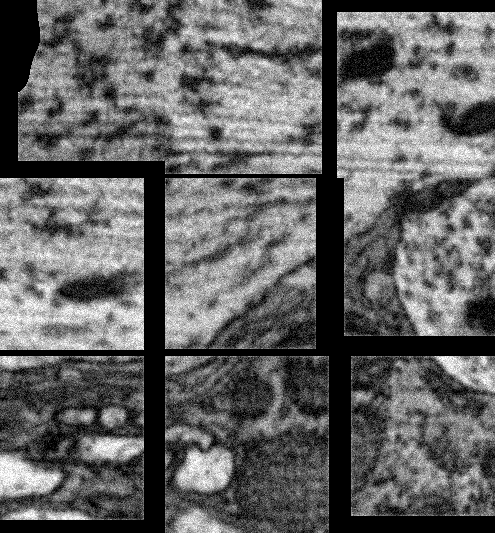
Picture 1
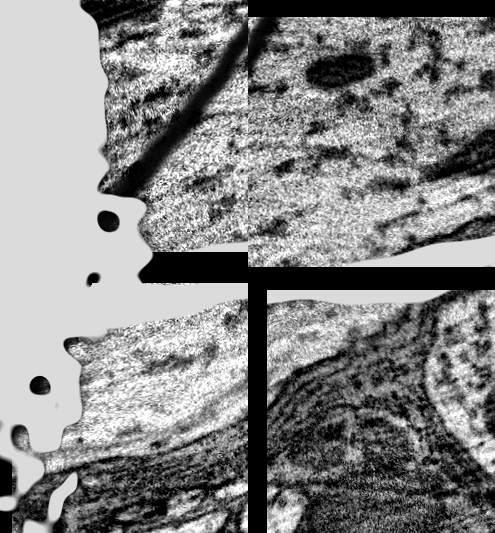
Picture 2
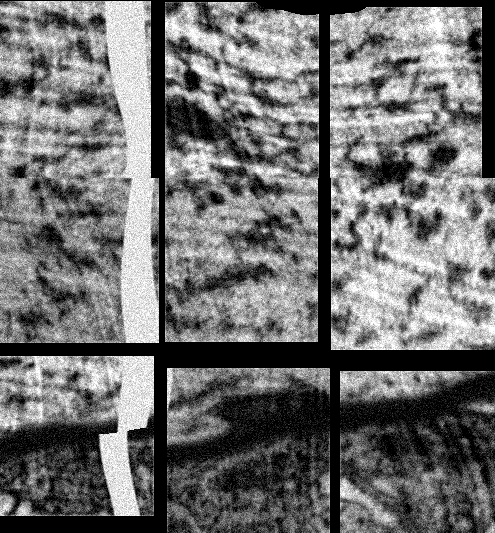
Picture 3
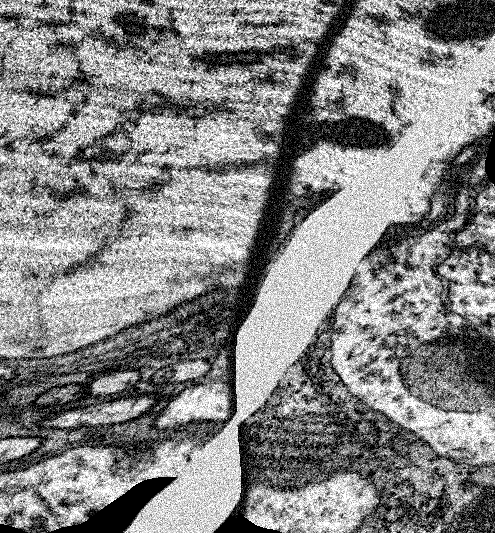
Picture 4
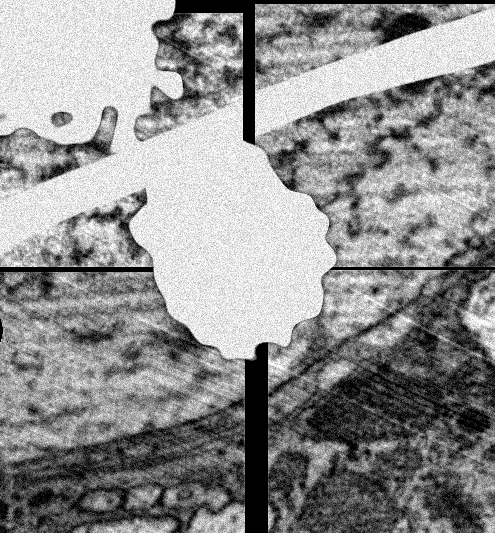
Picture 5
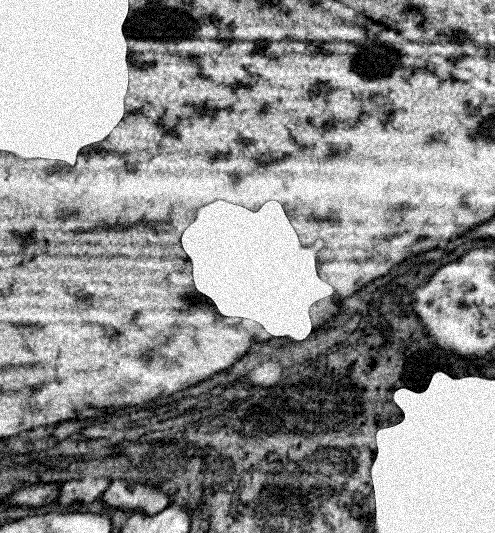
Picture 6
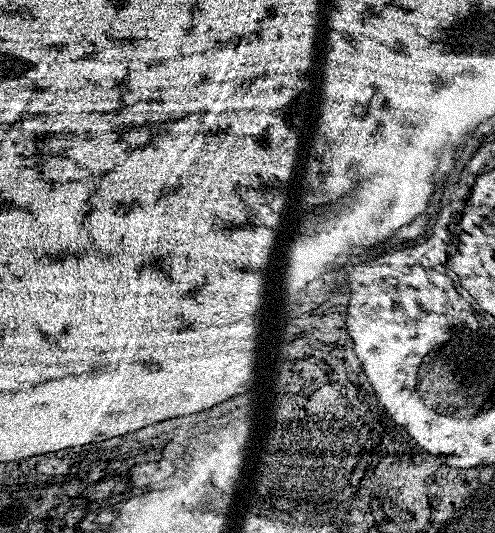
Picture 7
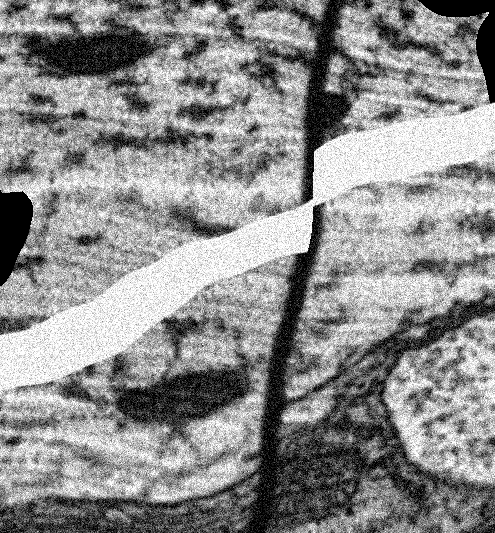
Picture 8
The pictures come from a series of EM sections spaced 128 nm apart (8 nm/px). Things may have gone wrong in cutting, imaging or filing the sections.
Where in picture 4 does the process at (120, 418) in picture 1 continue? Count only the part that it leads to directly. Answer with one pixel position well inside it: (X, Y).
(117, 382)

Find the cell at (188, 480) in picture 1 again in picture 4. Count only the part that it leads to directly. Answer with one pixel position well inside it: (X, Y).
(213, 401)

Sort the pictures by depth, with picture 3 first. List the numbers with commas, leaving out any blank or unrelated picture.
3, 6, 5, 8, 1, 2, 7, 4

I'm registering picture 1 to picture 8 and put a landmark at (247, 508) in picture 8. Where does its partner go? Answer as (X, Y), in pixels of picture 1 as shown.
(217, 393)

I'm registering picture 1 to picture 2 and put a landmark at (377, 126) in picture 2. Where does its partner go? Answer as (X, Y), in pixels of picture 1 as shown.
(381, 108)

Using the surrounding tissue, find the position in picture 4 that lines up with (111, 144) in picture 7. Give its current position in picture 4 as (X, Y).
(95, 62)

